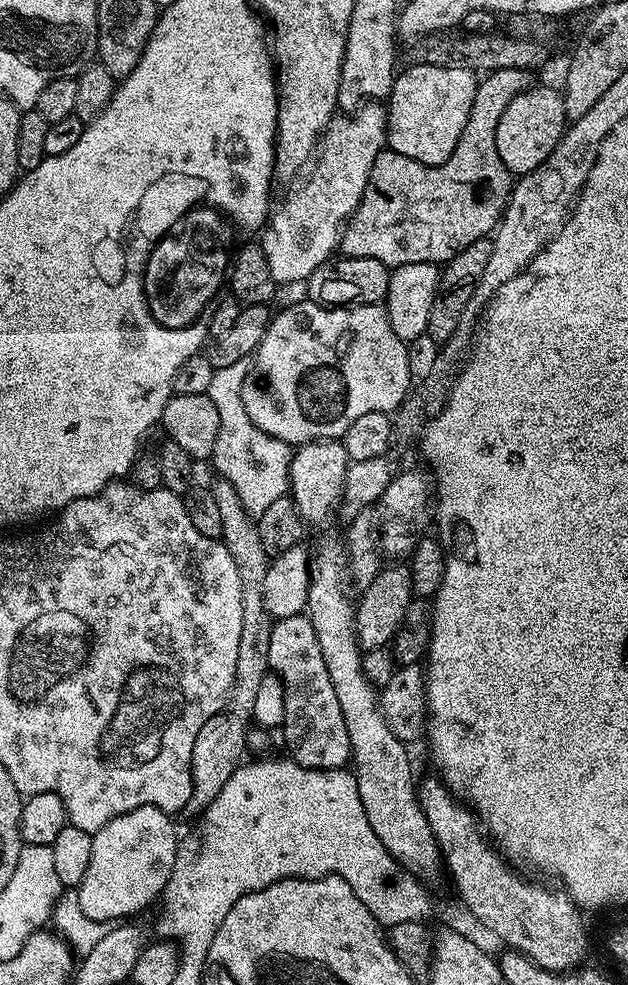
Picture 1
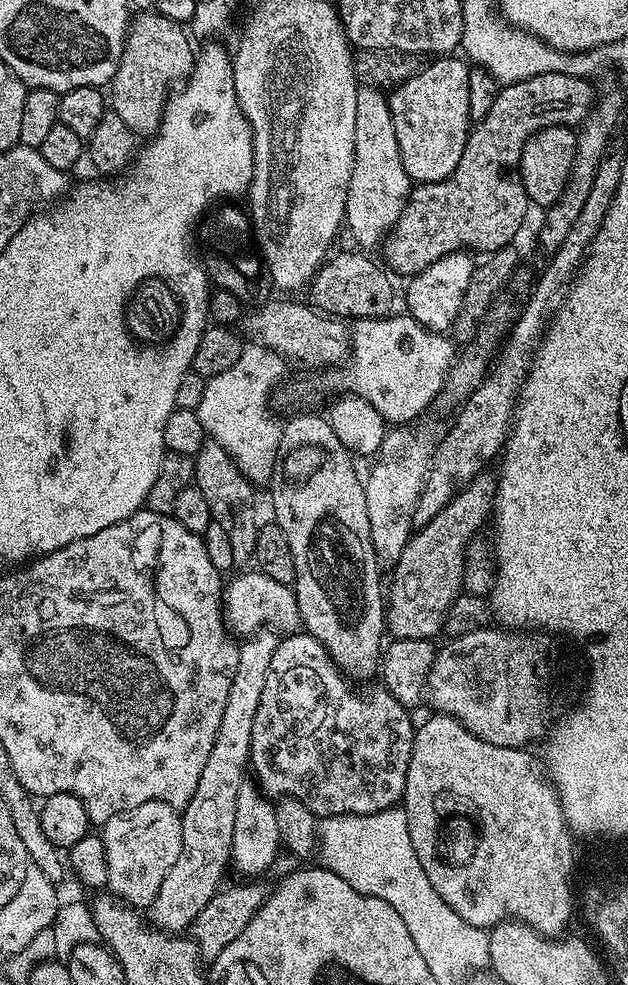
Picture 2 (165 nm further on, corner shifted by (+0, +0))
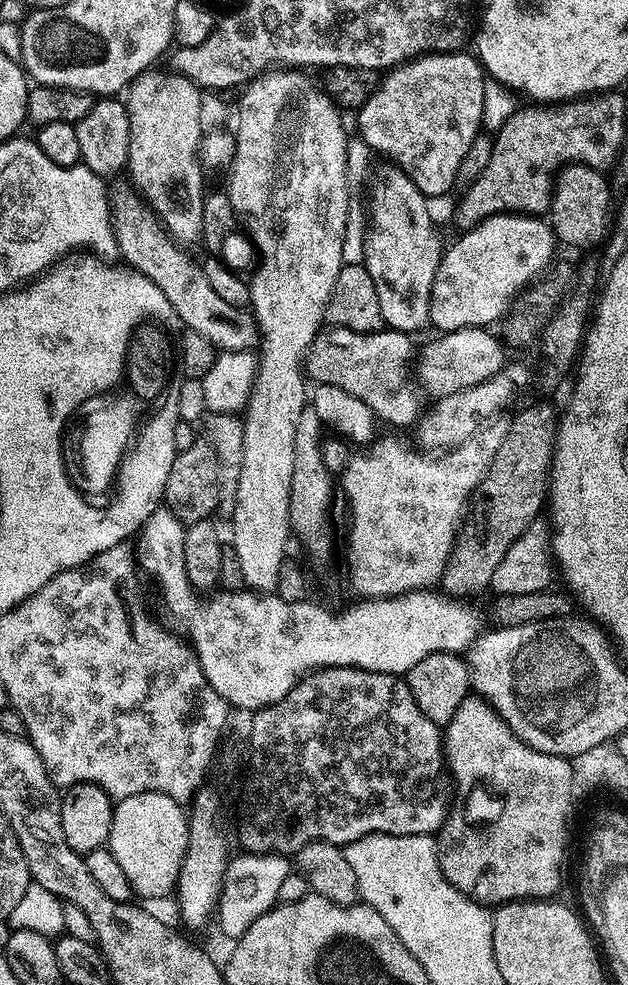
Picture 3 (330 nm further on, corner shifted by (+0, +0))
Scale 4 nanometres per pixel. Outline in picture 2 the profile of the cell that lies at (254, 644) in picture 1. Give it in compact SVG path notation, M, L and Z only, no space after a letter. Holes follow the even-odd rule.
M205 439L204 444L196 451L194 457L196 465L196 474L194 477L194 486L202 490L206 502L210 502L212 519L222 530L226 530L226 535L230 537L230 547L234 549L234 562L237 566L253 559L256 554L256 533L258 531L258 519L256 512L252 509L252 492L254 485L241 474L234 458L226 454L218 442Z

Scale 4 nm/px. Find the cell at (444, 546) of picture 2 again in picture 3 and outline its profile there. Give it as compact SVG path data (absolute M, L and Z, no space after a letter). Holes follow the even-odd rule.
M532 404L512 416L512 425L498 454L494 454L494 462L490 462L490 468L472 494L470 507L457 531L456 542L452 545L452 556L444 567L442 584L448 587L446 592L449 597L468 598L464 596L476 596L483 588L487 589L506 550L510 550L512 543L541 515L548 495L548 473L552 467L552 449L556 447L557 423L557 409L552 409L548 404Z

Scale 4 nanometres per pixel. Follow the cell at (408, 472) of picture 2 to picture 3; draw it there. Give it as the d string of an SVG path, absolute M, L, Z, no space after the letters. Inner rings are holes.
M508 362L500 368L499 373L478 386L458 390L455 394L439 397L425 415L417 421L415 430L417 445L428 452L451 451L468 440L486 419L501 413L512 398L516 388L522 387L528 380L528 370L518 362Z

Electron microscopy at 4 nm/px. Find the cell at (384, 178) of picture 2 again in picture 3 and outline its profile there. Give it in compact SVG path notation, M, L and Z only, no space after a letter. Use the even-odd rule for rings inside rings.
M385 162L376 168L372 185L368 188L368 216L364 233L364 269L374 278L374 290L378 290L378 306L382 306L382 318L389 329L416 334L423 324L429 323L430 294L434 286L434 274L442 255L442 243L436 228L432 225L429 201L414 186L414 182L395 163Z

